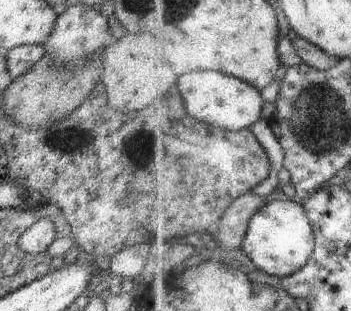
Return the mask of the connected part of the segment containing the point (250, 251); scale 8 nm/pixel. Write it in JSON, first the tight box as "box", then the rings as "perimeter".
{"box":[242,194,316,279],"perimeter":[[[279,194],[271,197],[267,205],[252,218],[251,228],[248,229],[248,236],[242,247],[258,269],[282,279],[308,266],[312,254],[315,253],[316,244],[316,230],[303,201],[300,202],[298,198],[285,198]]]}

